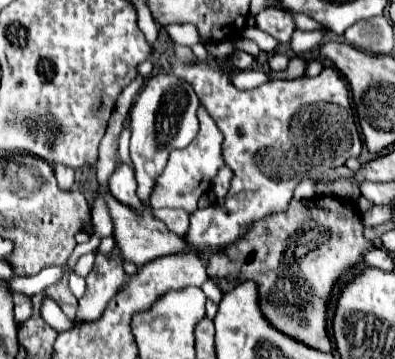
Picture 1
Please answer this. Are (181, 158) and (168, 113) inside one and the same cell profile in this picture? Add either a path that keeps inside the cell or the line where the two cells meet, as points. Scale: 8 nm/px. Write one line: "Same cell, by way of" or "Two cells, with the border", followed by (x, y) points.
Two cells, with the border (156, 189), (159, 177), (161, 177), (169, 160), (169, 155), (175, 149), (187, 147), (197, 136), (199, 128), (197, 111), (200, 106)

